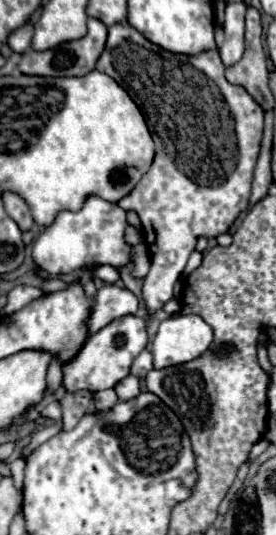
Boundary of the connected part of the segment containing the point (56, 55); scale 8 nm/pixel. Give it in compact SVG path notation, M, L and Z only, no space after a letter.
M89 17L87 21L87 35L83 35L81 39L75 41L65 41L63 45L57 45L53 49L47 51L33 51L29 49L27 53L23 53L21 61L19 61L19 71L25 75L43 75L43 77L81 77L87 75L95 69L99 55L105 49L105 41L107 41L107 25L103 25L103 21Z

